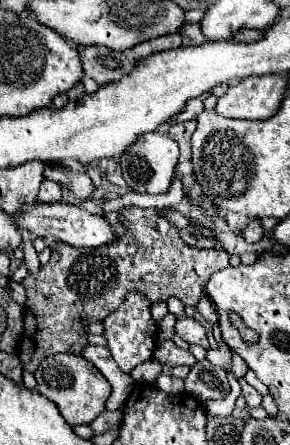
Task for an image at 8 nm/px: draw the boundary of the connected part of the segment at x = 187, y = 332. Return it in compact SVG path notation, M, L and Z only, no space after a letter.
M186 316L178 318L176 334L180 334L188 344L200 344L202 348L210 348L204 326L198 320L194 320L194 318L186 318Z

